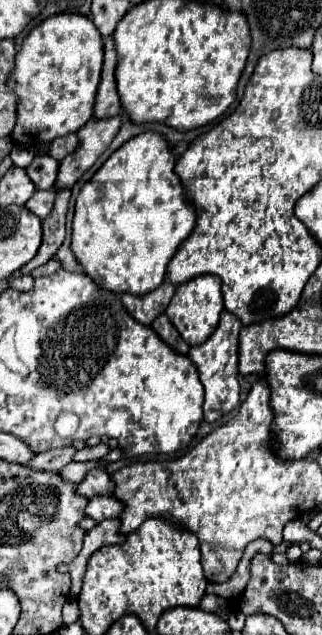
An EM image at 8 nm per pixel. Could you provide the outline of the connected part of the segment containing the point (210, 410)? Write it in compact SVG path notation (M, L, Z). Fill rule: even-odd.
M223 310L221 320L215 328L215 332L199 346L193 346L189 350L189 358L195 362L199 370L199 378L205 386L205 420L215 422L225 412L231 412L239 404L239 382L237 382L237 362L239 362L239 330L241 330L239 318L235 314Z

